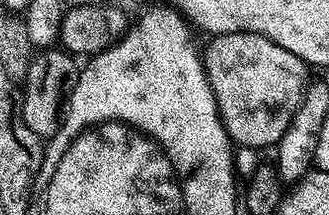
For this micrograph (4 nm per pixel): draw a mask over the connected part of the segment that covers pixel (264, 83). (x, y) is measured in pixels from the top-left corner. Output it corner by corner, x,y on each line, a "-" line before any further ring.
219,33
209,38
210,46
204,49
204,68
210,80
210,89
218,103
218,113
233,142
247,145
250,149
262,149
265,145
277,146
278,140
288,131
294,112
302,102
302,94
308,86
306,71
308,65
294,55
284,51
272,39
261,37
259,33

